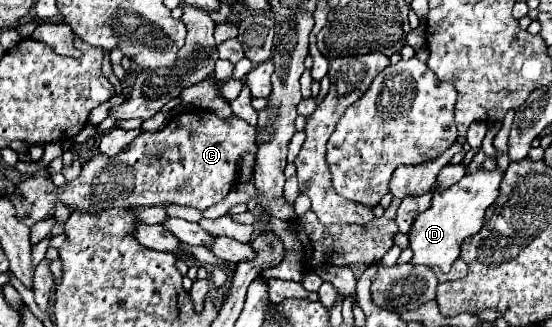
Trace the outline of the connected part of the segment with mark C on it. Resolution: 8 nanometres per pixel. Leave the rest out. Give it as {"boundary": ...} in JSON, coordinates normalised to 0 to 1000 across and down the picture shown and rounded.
{"boundary":[[[351,336],[333,343],[326,355],[315,355],[293,398],[286,404],[257,404],[236,453],[221,459],[214,477],[196,483],[185,471],[174,471],[149,508],[149,532],[120,557],[116,569],[87,563],[83,532],[62,532],[51,550],[33,563],[33,581],[43,587],[43,612],[29,612],[29,661],[47,691],[58,691],[69,673],[83,673],[98,661],[101,618],[116,618],[127,642],[145,648],[178,648],[188,636],[239,636],[239,630],[301,630],[301,624],[322,624],[322,630],[351,630],[359,642],[370,642],[399,612],[420,581],[420,569],[431,557],[431,489],[442,471],[464,471],[464,391],[420,349],[413,367],[395,361],[380,336]]]}

